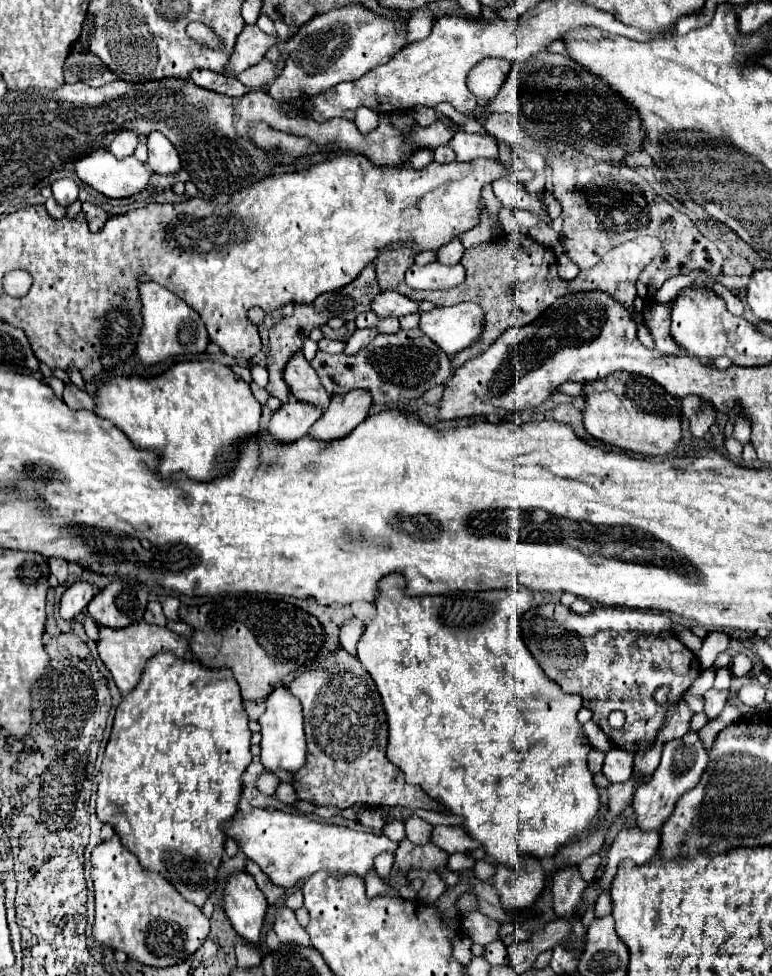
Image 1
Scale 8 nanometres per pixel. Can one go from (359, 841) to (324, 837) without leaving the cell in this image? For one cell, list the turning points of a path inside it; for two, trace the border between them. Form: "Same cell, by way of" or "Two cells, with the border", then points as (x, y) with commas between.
Same cell, by way of (344, 836)

